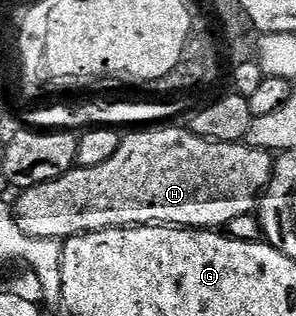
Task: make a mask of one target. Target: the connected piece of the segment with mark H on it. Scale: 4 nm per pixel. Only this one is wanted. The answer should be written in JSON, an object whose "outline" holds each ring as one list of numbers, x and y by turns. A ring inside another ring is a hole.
{"outline":[[166,126,163,130,154,129,158,128,138,128,133,132,127,133,122,139,116,156,112,156,112,160,104,160,104,164,96,164,96,168,75,168,66,174,62,174,56,180,45,182,44,184,36,184,32,188,21,191,17,195,16,213,18,224,23,229,23,232,32,237,65,240,75,238,78,234,87,234,88,232,96,232,97,230,111,230,117,226,161,224,164,226,181,226,183,228,209,230,211,228,224,228,232,220,236,220,236,216,255,213,258,199,262,197,266,186,270,183,270,177,274,171,276,158,271,151,256,150,253,146,243,144,242,142,210,142,206,138,201,138,190,133,189,129,186,128,177,130,174,126]]}

